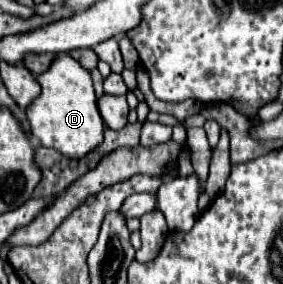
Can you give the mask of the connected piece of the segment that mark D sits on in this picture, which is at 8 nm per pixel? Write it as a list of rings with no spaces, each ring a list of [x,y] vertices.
[[[56,53],[50,69],[36,75],[40,83],[40,95],[26,107],[26,119],[32,139],[42,147],[52,147],[66,157],[80,159],[104,139],[104,121],[98,115],[96,95],[90,73],[78,65],[68,53]]]

